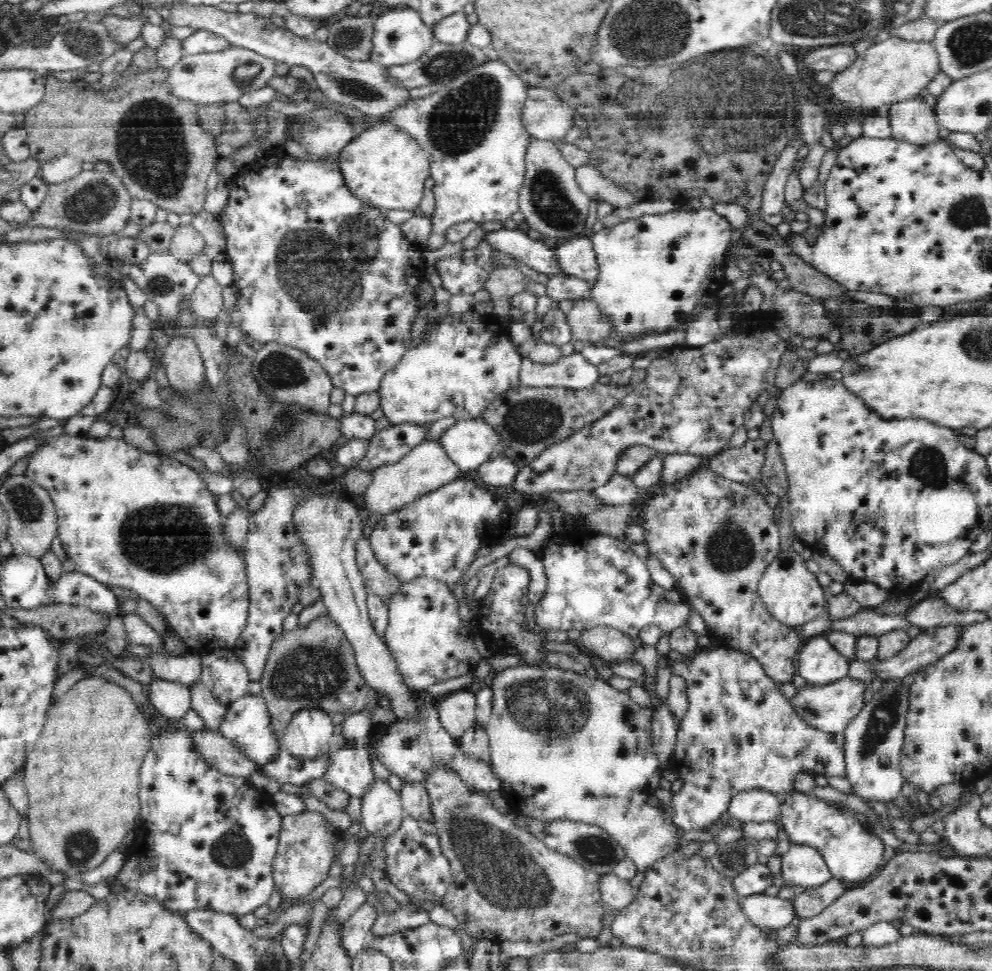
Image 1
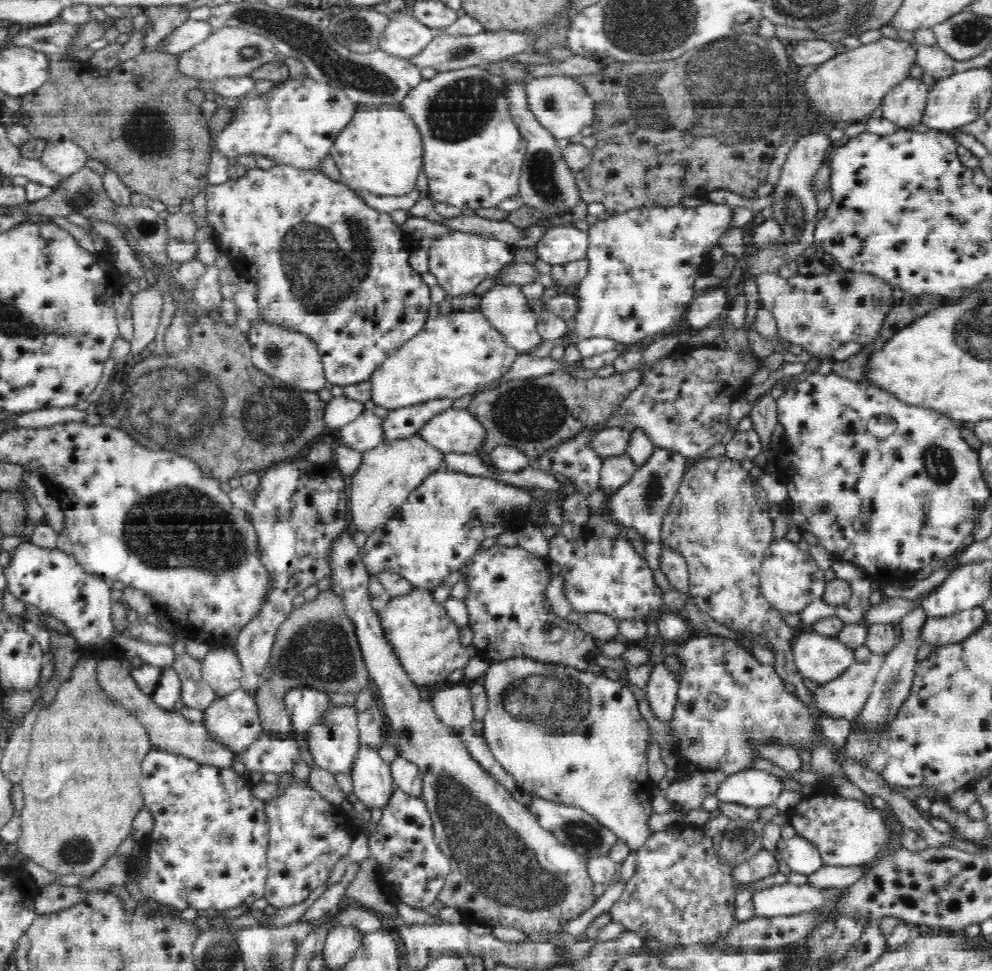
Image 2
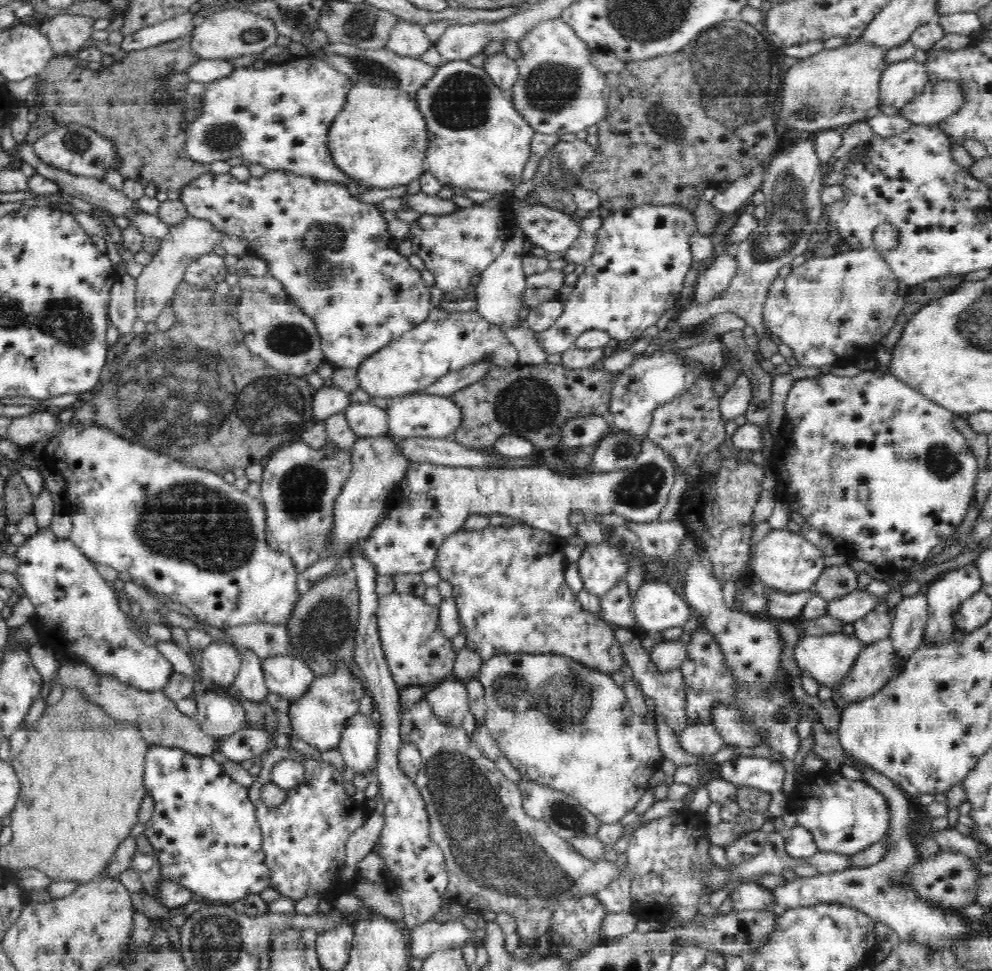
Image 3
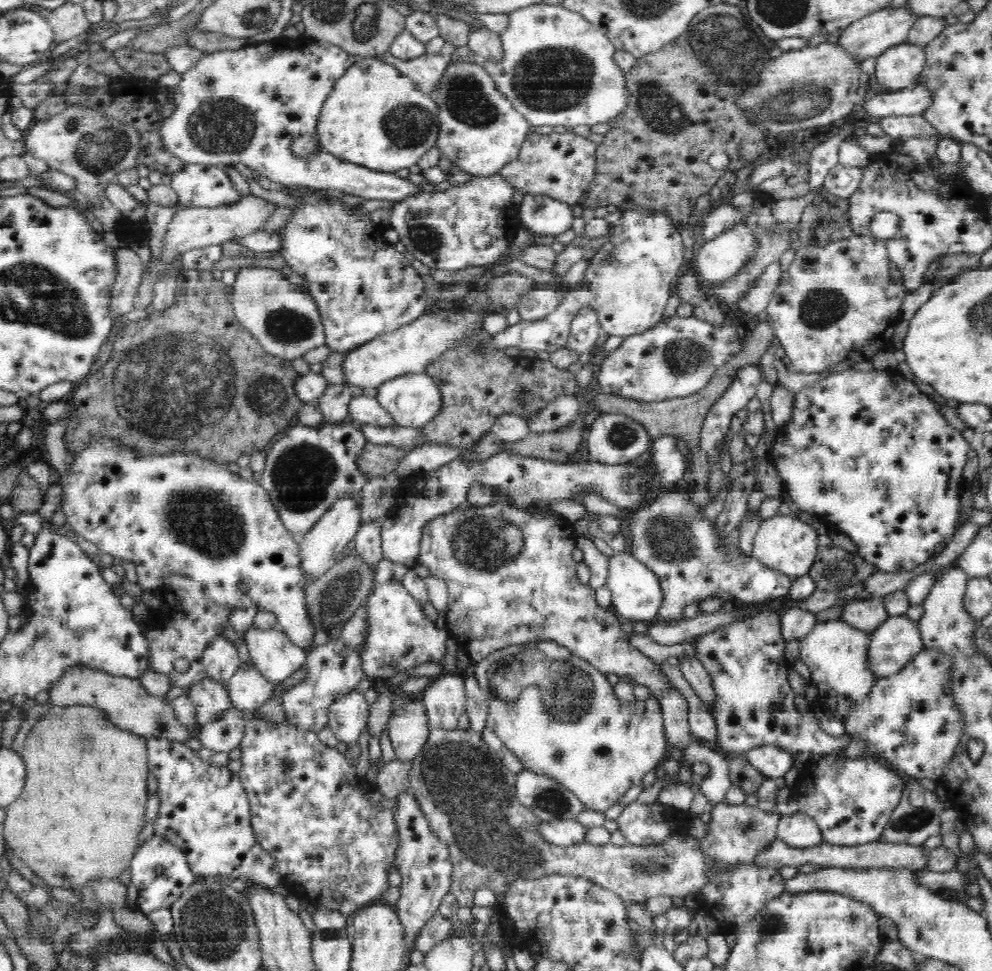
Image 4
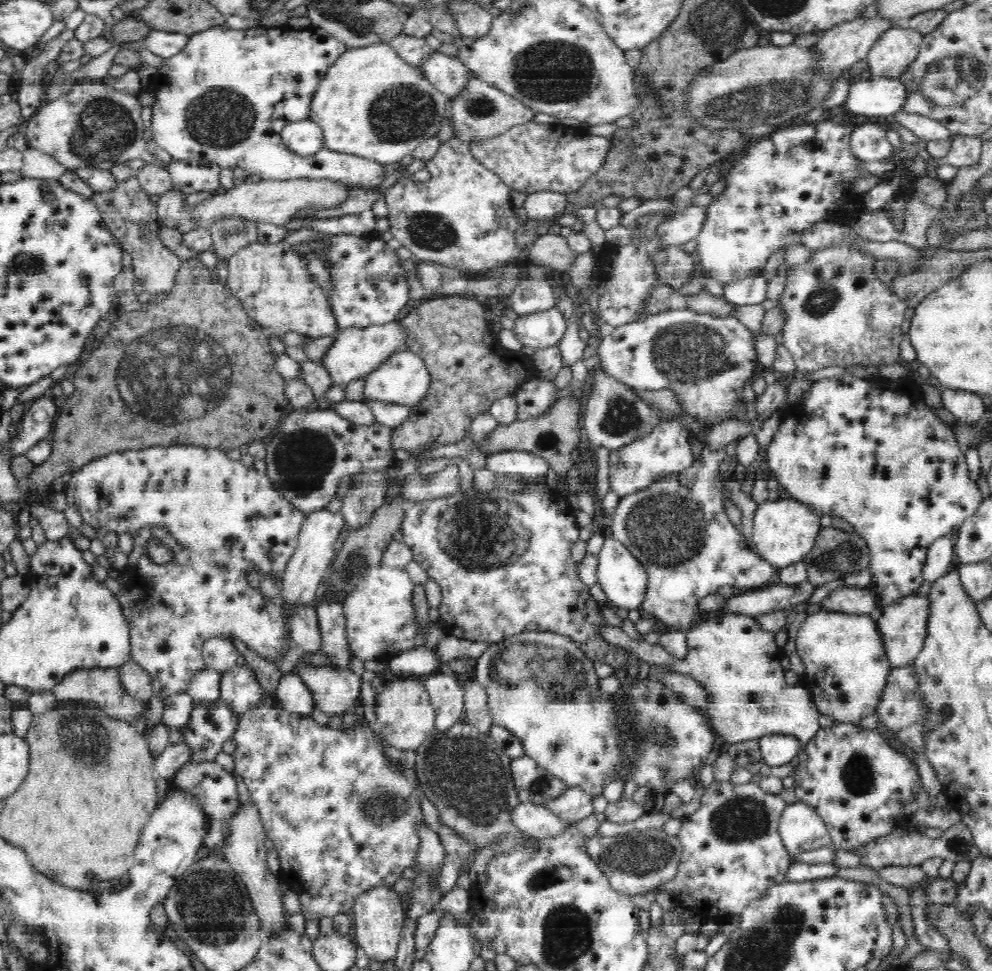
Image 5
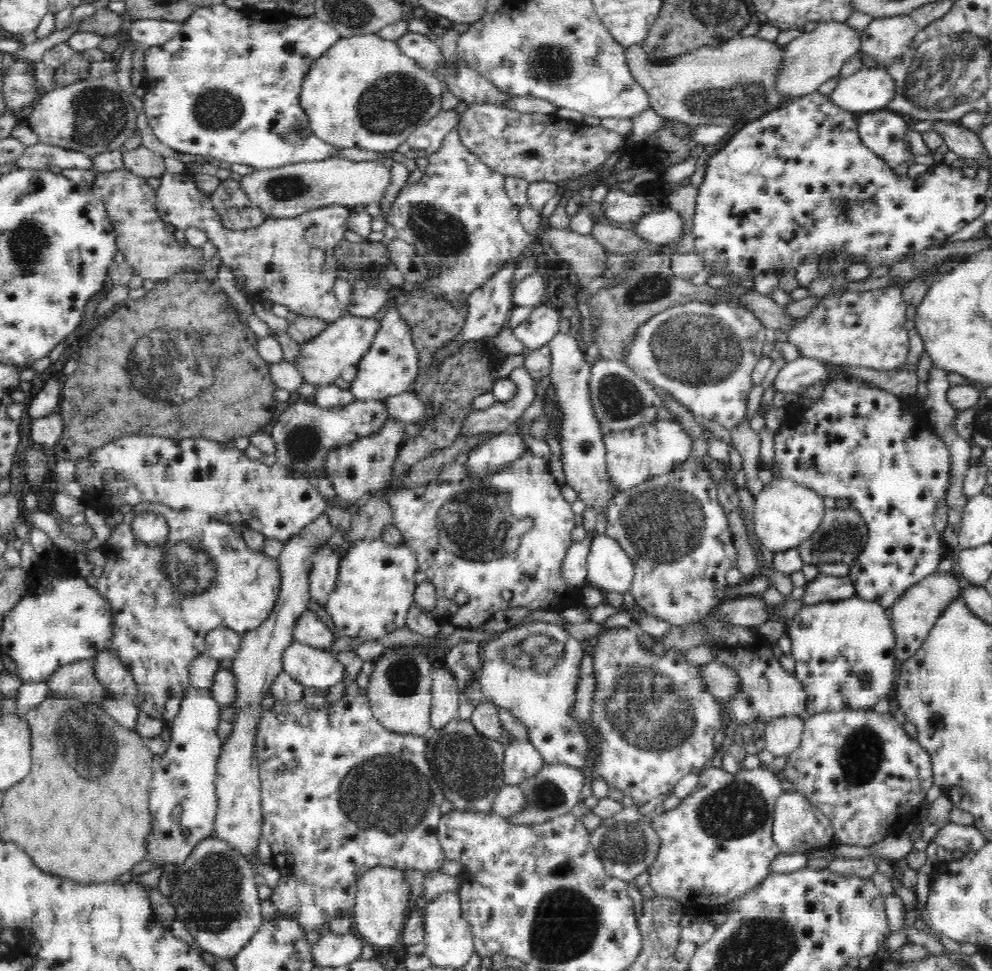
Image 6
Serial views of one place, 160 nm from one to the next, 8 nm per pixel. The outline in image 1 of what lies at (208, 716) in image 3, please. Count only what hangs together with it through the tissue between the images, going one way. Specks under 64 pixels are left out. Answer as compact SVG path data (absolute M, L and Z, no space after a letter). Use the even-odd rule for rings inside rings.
M243 694L236 701L226 705L226 716L218 725L218 733L232 740L248 758L262 766L277 757L281 742L272 731L270 715L264 697L261 694Z

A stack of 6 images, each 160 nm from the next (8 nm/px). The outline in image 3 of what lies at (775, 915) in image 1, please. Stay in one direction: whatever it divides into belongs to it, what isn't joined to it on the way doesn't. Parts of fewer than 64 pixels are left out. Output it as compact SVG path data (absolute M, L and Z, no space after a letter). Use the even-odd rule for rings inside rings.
M849 757L851 762L861 771L863 780L870 786L878 789L888 805L890 805L890 825L888 832L888 850L882 860L871 864L869 867L850 867L842 872L822 874L820 876L802 878L794 877L792 882L785 882L772 890L776 907L780 910L798 907L814 906L818 903L838 903L861 910L864 914L872 917L875 922L884 922L895 935L895 942L918 942L926 946L938 947L948 946L956 942L958 938L968 938L972 934L972 923L961 912L952 912L942 907L930 905L924 899L918 897L918 893L912 887L901 884L906 878L908 870L914 866L917 854L914 843L910 841L908 812L908 797L900 791L890 778L876 769L868 768L868 765L856 761L856 757Z

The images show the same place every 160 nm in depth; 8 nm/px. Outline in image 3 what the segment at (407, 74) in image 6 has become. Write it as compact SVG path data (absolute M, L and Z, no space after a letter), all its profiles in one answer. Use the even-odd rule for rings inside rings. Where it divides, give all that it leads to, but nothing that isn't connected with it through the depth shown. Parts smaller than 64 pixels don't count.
M366 81L351 86L340 118L328 130L328 147L337 169L374 188L408 184L426 170L428 126L413 94Z

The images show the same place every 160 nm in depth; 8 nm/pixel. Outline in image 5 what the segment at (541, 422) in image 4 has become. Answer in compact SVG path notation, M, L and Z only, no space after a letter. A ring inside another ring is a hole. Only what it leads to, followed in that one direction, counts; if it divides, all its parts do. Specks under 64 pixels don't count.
M528 378L516 389L517 420L540 416L558 402L554 383L550 379Z

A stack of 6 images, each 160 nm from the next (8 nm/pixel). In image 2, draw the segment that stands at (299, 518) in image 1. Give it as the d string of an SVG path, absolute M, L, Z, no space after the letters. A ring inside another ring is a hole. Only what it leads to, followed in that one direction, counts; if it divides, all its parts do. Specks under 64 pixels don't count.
M342 534L342 536L338 536L338 538L334 540L334 544L332 544L332 554L330 554L330 560L332 560L331 579L334 580L334 586L331 586L330 589L332 589L335 596L341 598L342 602L345 603L345 615L349 617L350 622L353 622L353 627L360 644L365 666L368 668L369 676L372 676L372 678L376 680L376 686L378 686L378 690L380 690L380 698L378 698L378 700L382 700L382 702L379 705L385 712L386 722L391 727L392 731L396 731L396 740L398 740L400 748L399 756L405 758L407 761L413 762L413 764L420 769L420 776L422 777L423 782L422 798L427 804L427 809L433 822L434 838L436 844L440 847L440 850L448 857L451 866L450 872L447 874L445 886L443 890L440 891L438 899L440 902L443 902L445 906L453 906L456 908L461 914L462 920L466 923L479 924L479 926L483 924L484 926L490 926L491 928L498 925L514 927L523 931L525 934L532 934L535 932L536 934L538 934L538 932L541 934L554 933L558 931L558 926L560 926L560 924L565 924L566 920L576 918L580 912L584 912L584 910L591 907L590 904L594 902L595 883L589 878L587 871L587 856L581 855L573 848L564 846L564 844L558 842L550 831L545 831L544 828L540 826L540 823L536 821L536 817L534 817L526 807L516 801L513 797L513 793L509 793L502 785L496 786L496 782L492 782L492 778L488 778L488 774L484 774L484 770L480 770L480 766L476 766L476 762L472 762L472 755L470 755L469 751L465 749L465 742L463 742L462 738L463 734L461 732L452 732L448 726L440 721L434 710L433 704L430 701L426 702L426 700L422 700L420 697L420 688L412 683L412 680L400 665L397 654L392 647L390 647L390 644L384 635L379 614L372 609L369 598L369 584L372 578L368 574L366 565L362 562L360 556L358 556L358 550L360 549L361 548L356 548L353 536L348 536L348 534Z

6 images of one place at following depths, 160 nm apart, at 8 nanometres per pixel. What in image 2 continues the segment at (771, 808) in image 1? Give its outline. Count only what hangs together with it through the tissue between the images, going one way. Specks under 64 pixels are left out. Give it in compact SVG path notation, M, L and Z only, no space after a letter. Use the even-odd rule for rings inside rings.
M760 769L732 773L716 791L720 802L740 803L756 810L776 802L784 786L778 776Z

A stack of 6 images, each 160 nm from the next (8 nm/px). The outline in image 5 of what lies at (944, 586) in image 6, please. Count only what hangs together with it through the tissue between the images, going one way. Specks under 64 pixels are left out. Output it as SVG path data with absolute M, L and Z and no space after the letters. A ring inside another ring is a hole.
M913 593L898 599L894 605L888 606L876 617L877 629L881 633L881 641L884 642L885 655L891 669L909 666L916 660L925 646L929 617L929 596Z

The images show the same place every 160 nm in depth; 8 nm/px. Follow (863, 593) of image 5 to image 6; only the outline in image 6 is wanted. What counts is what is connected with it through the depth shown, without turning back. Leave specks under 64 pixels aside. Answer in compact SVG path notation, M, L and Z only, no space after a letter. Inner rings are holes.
M820 573L804 586L803 606L814 606L820 602L836 602L858 596L852 579L846 576L831 576Z

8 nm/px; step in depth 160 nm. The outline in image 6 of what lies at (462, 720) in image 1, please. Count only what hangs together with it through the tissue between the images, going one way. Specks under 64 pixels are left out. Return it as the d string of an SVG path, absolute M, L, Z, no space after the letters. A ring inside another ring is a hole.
M438 666L433 673L431 729L440 729L448 722L459 718L458 694L462 684L450 671Z

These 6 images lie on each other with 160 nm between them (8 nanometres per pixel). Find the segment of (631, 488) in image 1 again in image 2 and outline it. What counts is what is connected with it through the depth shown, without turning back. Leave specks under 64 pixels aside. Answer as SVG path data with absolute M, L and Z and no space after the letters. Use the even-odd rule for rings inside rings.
M627 453L603 458L599 474L599 488L614 492L634 474L636 465Z

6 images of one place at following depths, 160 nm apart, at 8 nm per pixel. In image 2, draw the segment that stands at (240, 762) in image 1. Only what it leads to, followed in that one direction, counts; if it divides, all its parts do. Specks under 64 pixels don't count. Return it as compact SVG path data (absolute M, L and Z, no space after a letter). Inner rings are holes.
M104 658L104 660L98 660L97 668L97 683L100 685L102 693L112 702L130 710L140 719L150 735L152 748L183 755L195 760L200 765L214 765L228 769L228 766L234 762L235 752L216 739L212 739L203 723L190 721L179 711L160 708L148 695L144 694L136 681L132 679L130 662L116 660L116 658Z

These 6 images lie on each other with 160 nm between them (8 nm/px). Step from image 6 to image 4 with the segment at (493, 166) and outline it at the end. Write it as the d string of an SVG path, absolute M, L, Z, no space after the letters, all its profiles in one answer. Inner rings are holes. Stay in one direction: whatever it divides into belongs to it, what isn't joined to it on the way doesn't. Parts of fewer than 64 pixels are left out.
M529 132L516 160L502 168L502 176L514 189L524 191L524 195L545 195L572 206L583 198L593 182L597 166L597 145L589 138L574 132L537 134Z

